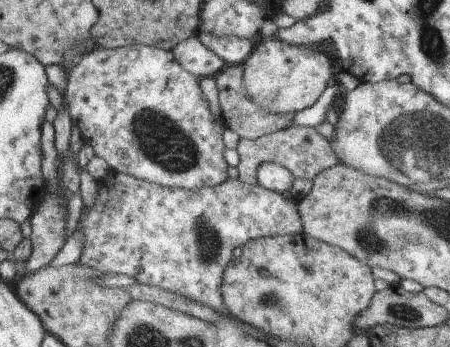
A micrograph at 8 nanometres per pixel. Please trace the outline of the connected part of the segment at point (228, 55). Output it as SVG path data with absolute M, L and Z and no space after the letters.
M208 34L200 35L202 42L219 54L231 65L241 65L254 51L256 43L253 40L246 40L237 36L218 38Z

